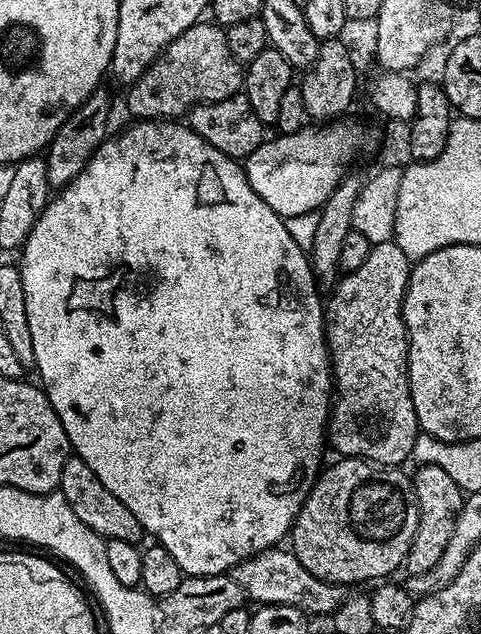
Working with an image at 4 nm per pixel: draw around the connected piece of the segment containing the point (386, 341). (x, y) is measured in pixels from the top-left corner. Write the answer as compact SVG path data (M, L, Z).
M392 240L382 244L374 244L371 254L367 254L367 262L359 266L359 270L344 273L336 281L332 289L333 297L328 297L327 307L325 308L325 342L329 345L329 358L331 361L331 371L335 381L335 399L331 404L331 415L327 425L327 444L330 449L337 451L336 455L341 458L356 458L367 460L382 466L401 466L404 460L412 457L415 438L419 435L419 425L415 414L415 402L411 398L411 386L409 385L409 337L405 330L402 308L404 306L405 291L408 290L409 273L411 261L403 250Z

